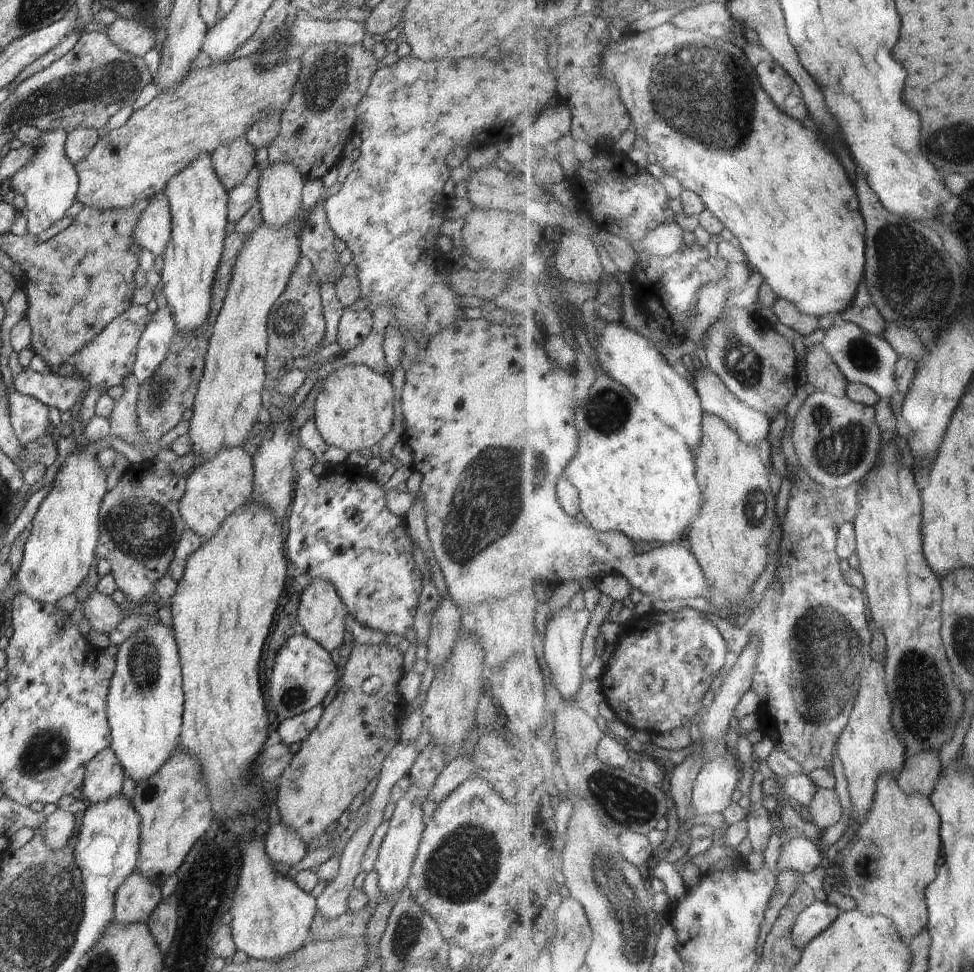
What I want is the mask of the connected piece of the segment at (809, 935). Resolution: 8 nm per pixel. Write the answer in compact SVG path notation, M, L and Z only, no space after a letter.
M816 901L800 914L799 920L796 922L793 935L796 946L806 948L834 925L842 914L840 906L830 904L828 901Z

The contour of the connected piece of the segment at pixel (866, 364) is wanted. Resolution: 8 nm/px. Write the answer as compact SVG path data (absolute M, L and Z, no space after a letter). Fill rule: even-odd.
M837 321L828 330L822 344L837 360L849 382L867 384L884 399L892 400L897 395L896 367L901 356L886 337L867 333L856 323Z

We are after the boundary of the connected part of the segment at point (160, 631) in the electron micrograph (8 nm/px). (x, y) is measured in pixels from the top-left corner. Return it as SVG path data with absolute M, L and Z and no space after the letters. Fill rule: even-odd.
M160 621L150 622L146 628L138 630L135 636L128 638L118 648L116 670L106 698L112 740L110 748L118 758L125 776L132 778L135 784L138 784L154 776L164 766L164 762L172 758L172 752L179 746L185 702L181 664L173 628L166 628Z

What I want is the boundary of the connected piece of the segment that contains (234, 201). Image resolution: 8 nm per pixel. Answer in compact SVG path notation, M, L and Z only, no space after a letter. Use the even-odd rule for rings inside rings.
M268 161L255 164L246 176L246 180L233 190L228 191L228 223L237 222L257 204L260 172L262 172L264 166L268 165Z

